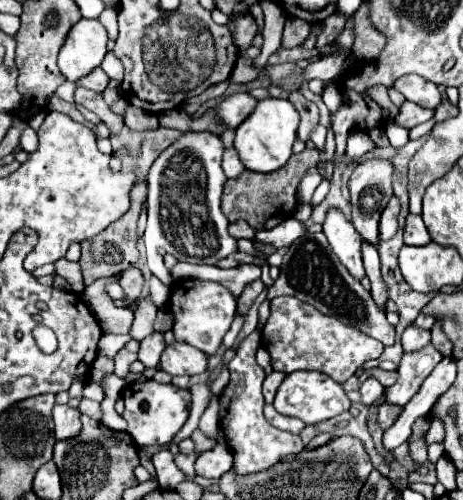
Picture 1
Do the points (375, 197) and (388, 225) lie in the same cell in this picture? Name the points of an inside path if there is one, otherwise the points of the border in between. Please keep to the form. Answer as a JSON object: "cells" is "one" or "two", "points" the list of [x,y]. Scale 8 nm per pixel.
{"cells":"two","points":[[380,240],[378,236],[380,216],[387,203],[394,196]]}

